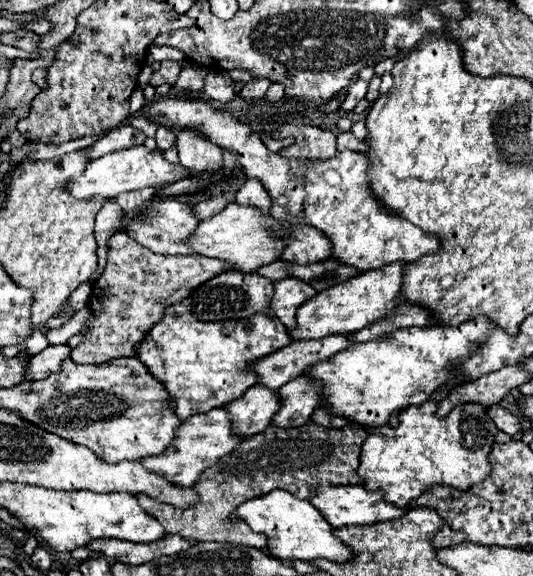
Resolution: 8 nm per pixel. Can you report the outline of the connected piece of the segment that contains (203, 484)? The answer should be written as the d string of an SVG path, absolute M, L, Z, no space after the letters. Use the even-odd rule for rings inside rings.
M314 421L294 429L270 425L262 433L244 439L236 451L200 475L196 483L196 505L178 509L166 503L158 503L156 499L148 499L148 495L136 495L136 499L164 525L166 533L180 533L182 537L194 541L220 541L264 549L268 545L268 537L264 533L254 533L242 519L232 519L234 509L244 501L266 495L278 487L314 489L314 493L318 493L318 487L324 479L330 485L362 485L364 481L356 469L360 465L362 443L366 437L368 433L362 425L346 425L344 429L326 429Z

